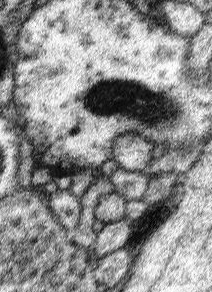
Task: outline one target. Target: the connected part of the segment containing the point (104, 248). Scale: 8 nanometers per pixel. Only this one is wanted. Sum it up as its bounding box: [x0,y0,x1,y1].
[93,217,133,259]

